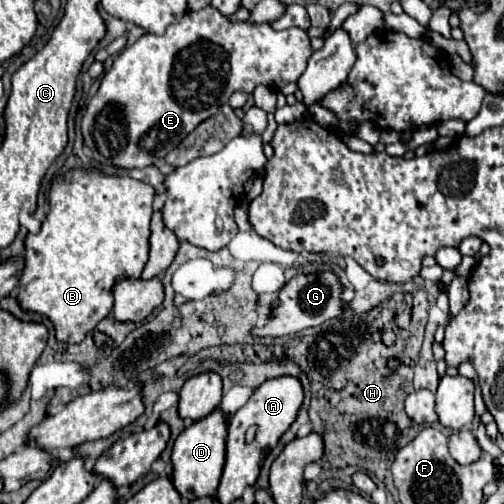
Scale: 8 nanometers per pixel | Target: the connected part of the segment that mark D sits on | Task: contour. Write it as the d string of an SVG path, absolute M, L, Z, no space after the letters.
M218 407L214 409L214 413L210 413L210 417L202 417L202 421L190 423L184 429L184 433L180 433L180 437L176 439L172 451L172 465L174 465L172 481L184 501L216 493L218 481L222 477L222 465L226 461L226 429L228 419Z

